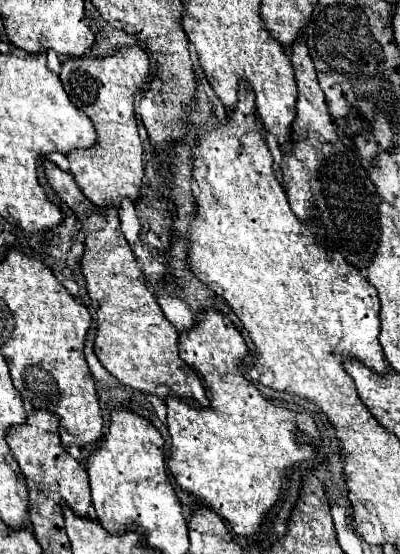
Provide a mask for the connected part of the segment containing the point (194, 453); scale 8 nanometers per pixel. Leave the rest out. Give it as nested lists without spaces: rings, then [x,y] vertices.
[[[208,308],[202,312],[202,316],[196,320],[194,324],[194,330],[184,330],[180,332],[178,336],[178,350],[180,350],[180,358],[200,376],[202,384],[206,386],[206,394],[208,394],[208,400],[210,400],[210,406],[208,408],[178,408],[178,404],[168,404],[168,398],[166,398],[166,408],[168,408],[168,432],[170,432],[170,438],[172,438],[172,446],[170,446],[170,458],[168,458],[168,468],[172,472],[172,476],[176,478],[176,482],[190,494],[194,494],[196,498],[202,498],[204,504],[208,508],[212,508],[222,520],[226,520],[230,524],[230,528],[238,534],[238,536],[250,536],[250,534],[256,534],[260,530],[260,524],[262,524],[262,518],[264,514],[270,510],[270,506],[276,504],[278,500],[278,494],[280,494],[280,488],[282,488],[282,478],[284,478],[284,470],[290,468],[292,464],[296,462],[302,462],[306,458],[310,458],[314,452],[316,452],[316,446],[320,444],[320,432],[314,424],[314,420],[308,416],[308,414],[298,414],[298,412],[292,412],[292,410],[286,410],[286,408],[280,408],[280,406],[274,406],[270,400],[266,400],[258,388],[254,384],[250,384],[244,376],[242,376],[242,358],[246,358],[248,354],[248,346],[244,344],[244,338],[240,336],[240,332],[234,328],[232,320],[228,316],[224,316],[222,312],[216,312],[214,308]]]

